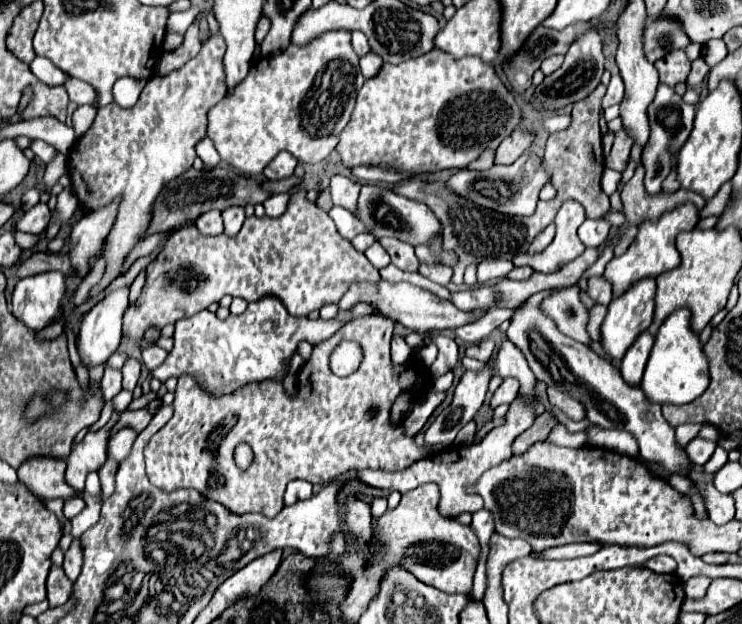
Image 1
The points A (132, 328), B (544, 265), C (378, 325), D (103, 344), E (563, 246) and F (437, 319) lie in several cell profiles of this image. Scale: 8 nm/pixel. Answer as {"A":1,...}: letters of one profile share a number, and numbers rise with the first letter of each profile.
{"A":1,"B":2,"C":3,"D":4,"E":2,"F":5}

